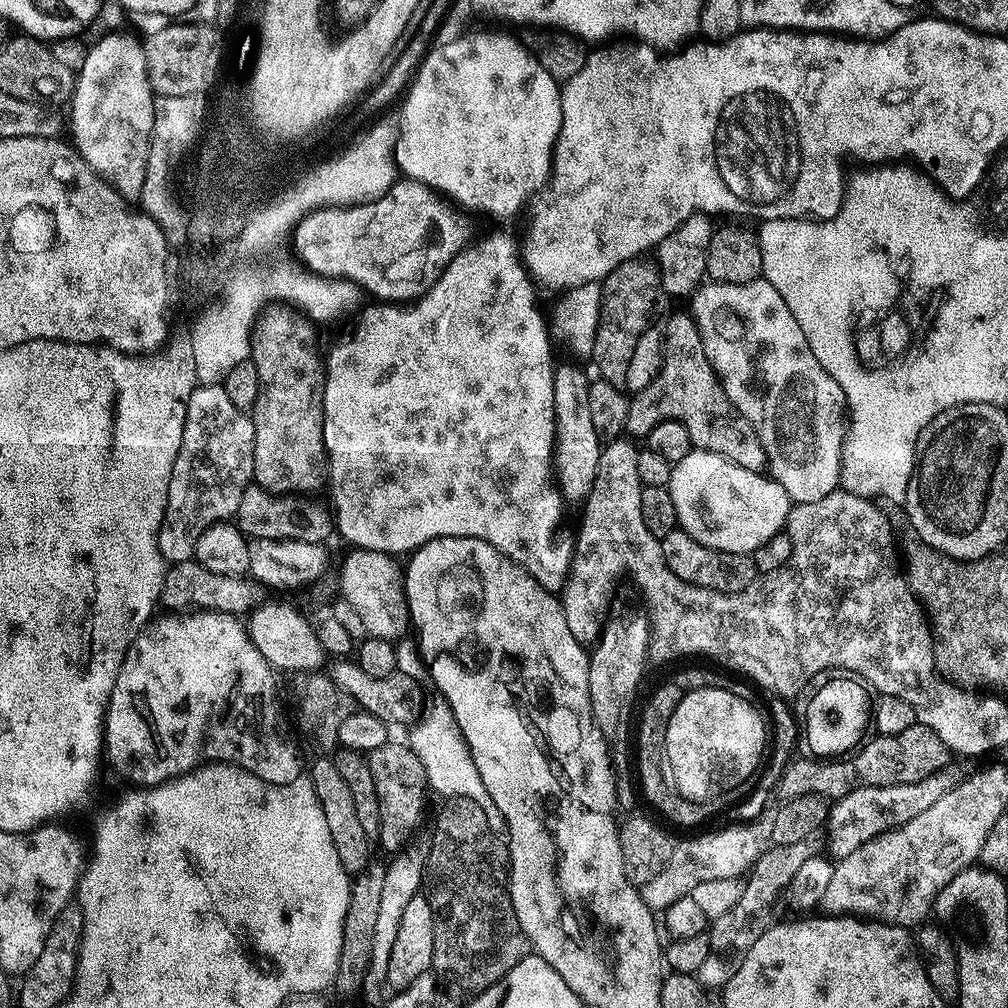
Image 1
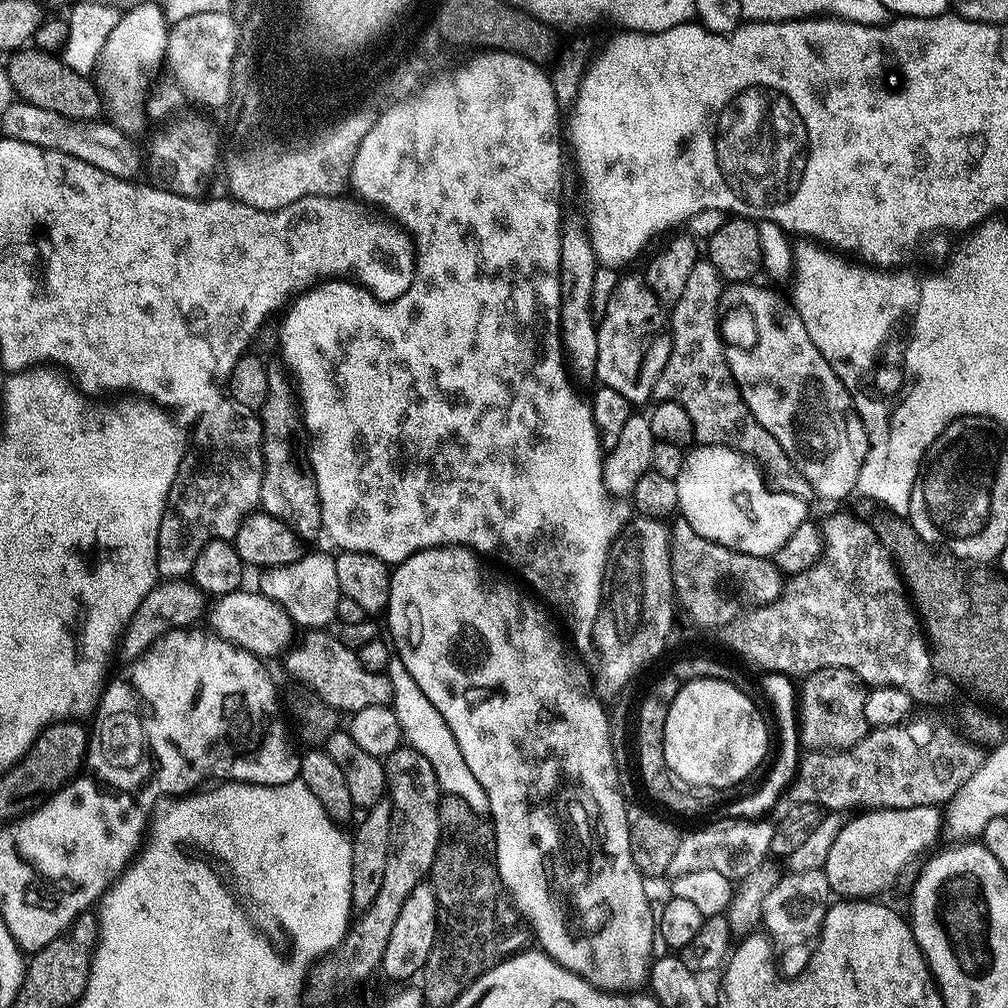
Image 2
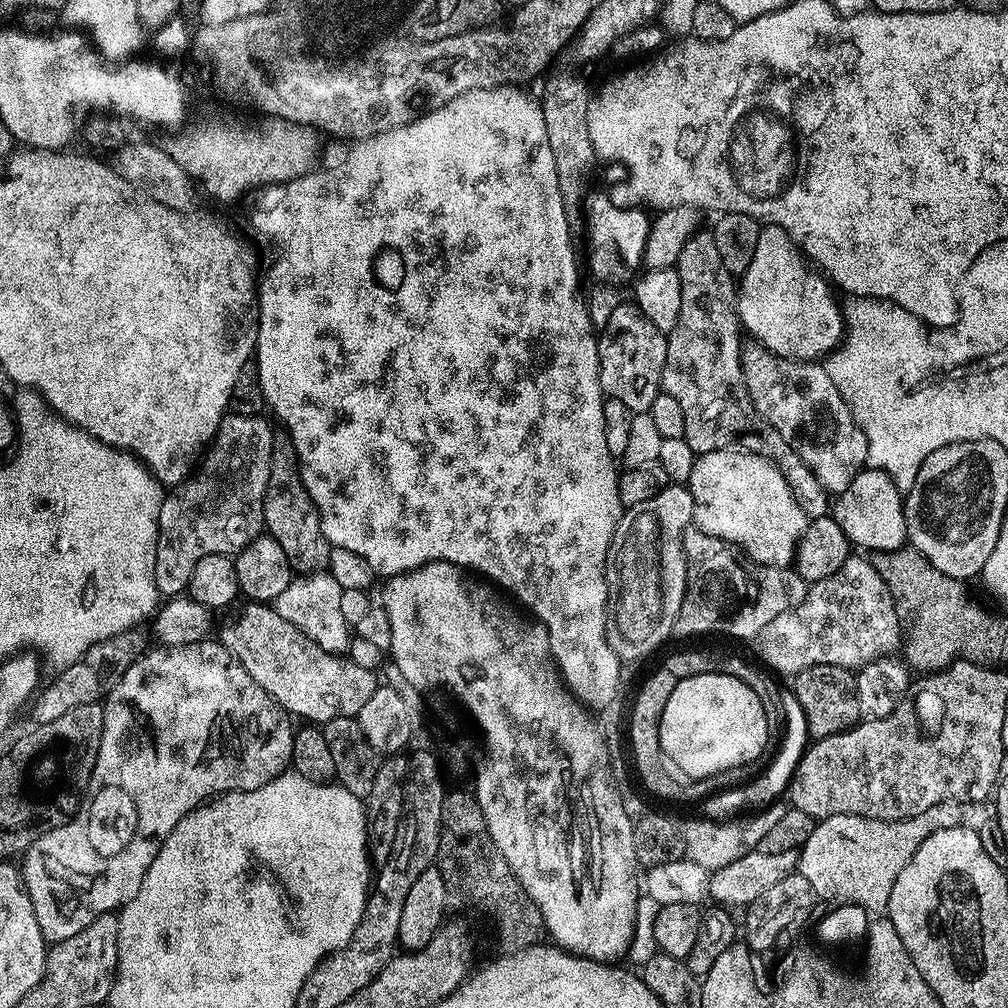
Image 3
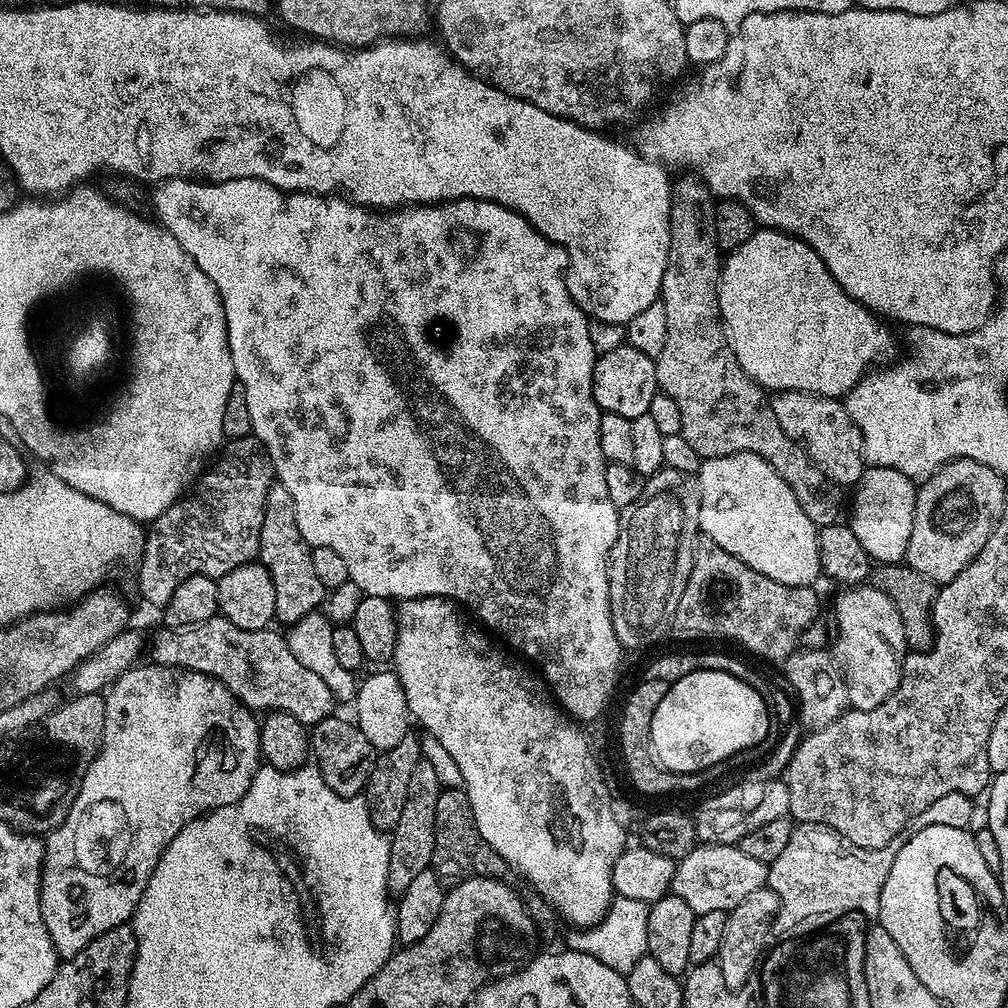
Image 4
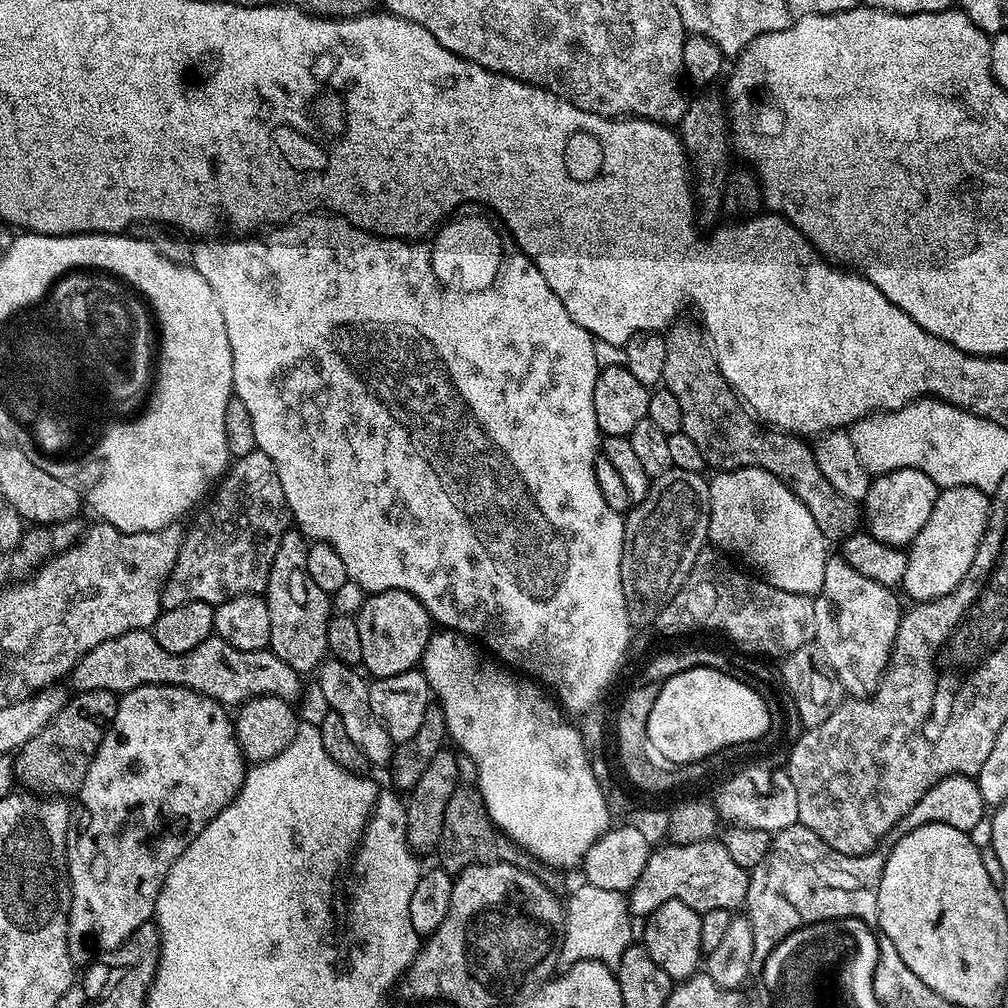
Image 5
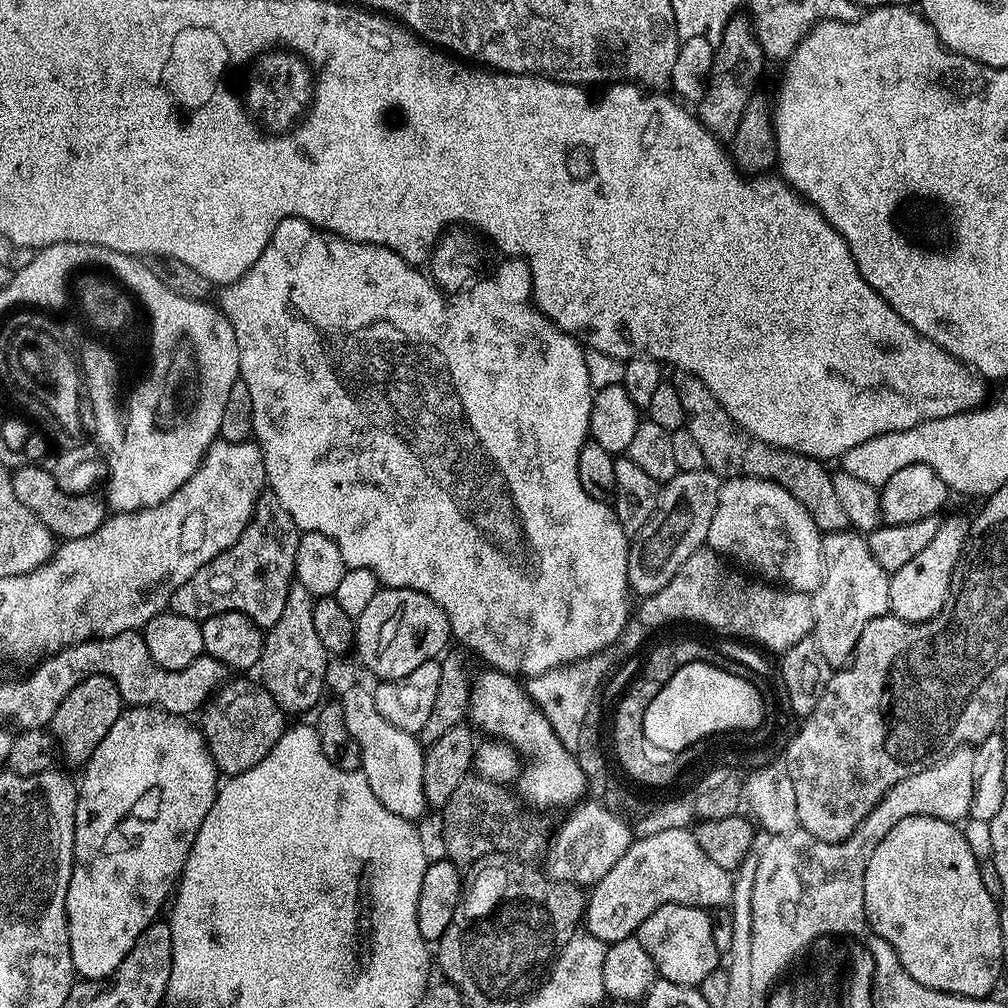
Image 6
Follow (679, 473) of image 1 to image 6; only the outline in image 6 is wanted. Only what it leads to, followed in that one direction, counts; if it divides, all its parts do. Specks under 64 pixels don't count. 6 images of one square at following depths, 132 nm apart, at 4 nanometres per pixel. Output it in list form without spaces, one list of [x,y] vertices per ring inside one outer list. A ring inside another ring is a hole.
[[[733,476],[725,479],[720,486],[718,506],[710,522],[706,541],[707,547],[713,548],[733,565],[755,574],[768,582],[791,588],[794,592],[813,593],[822,582],[824,573],[824,555],[820,541],[822,533],[817,528],[814,518],[782,486],[769,480],[759,480],[753,476]]]

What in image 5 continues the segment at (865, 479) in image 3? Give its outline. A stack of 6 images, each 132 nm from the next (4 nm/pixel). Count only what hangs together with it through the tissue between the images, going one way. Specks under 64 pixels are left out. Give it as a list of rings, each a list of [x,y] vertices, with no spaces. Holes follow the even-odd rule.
[[[899,468],[893,472],[881,472],[868,485],[868,493],[862,501],[862,520],[866,530],[878,542],[886,542],[895,548],[911,545],[913,538],[926,526],[930,510],[934,510],[937,494],[936,483],[922,470]]]

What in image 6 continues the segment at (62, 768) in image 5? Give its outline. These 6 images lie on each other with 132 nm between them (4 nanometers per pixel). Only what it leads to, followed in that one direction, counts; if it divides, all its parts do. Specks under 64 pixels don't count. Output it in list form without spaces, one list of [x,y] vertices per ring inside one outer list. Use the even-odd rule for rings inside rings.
[[[91,676],[78,682],[78,686],[74,686],[74,690],[70,690],[66,698],[62,698],[58,710],[54,710],[54,718],[50,725],[59,755],[61,752],[70,763],[83,765],[94,754],[98,742],[102,742],[106,734],[110,734],[110,726],[118,722],[125,707],[118,686],[110,678]]]

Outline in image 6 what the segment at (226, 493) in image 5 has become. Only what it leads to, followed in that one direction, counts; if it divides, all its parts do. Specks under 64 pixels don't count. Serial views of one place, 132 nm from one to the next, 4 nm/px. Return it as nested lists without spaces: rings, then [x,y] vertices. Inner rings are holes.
[[[271,490],[261,492],[256,499],[252,520],[242,530],[238,542],[202,570],[198,570],[178,590],[174,590],[171,611],[201,622],[207,616],[223,612],[246,614],[261,630],[278,622],[286,606],[286,594],[291,590],[296,574],[296,555],[302,533],[294,518],[286,514],[286,506],[278,502]]]

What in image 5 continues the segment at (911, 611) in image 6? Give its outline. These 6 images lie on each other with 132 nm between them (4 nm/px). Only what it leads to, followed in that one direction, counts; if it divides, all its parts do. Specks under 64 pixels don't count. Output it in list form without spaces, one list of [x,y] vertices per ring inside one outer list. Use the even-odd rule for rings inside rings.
[[[962,484],[937,491],[934,510],[930,510],[926,526],[918,530],[907,549],[908,561],[902,592],[909,596],[909,601],[937,600],[962,582],[966,570],[970,570],[970,562],[974,562],[974,554],[988,525],[989,503],[989,493],[974,486]]]

